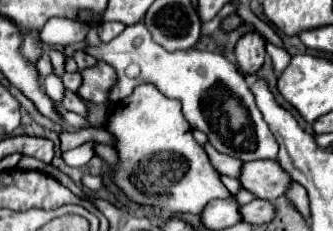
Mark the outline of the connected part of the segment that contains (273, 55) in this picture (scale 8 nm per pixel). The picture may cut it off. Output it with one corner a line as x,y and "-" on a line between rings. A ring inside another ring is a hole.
266,40
266,51
270,56
275,72
281,73
290,63
291,56
282,48
277,48

